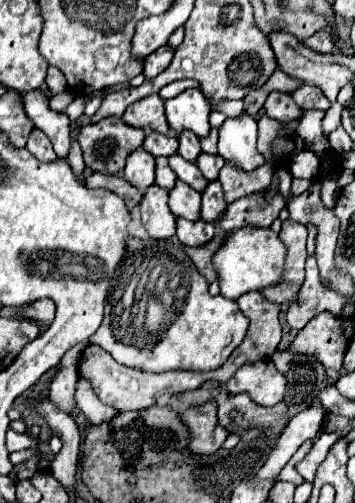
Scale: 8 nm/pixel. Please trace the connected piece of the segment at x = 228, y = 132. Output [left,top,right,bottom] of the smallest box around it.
[218,113,264,171]

